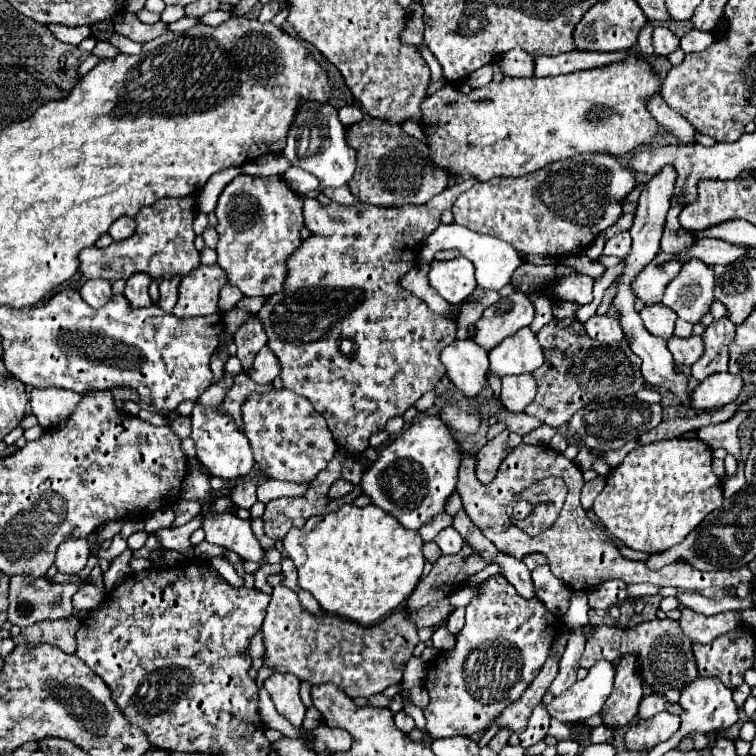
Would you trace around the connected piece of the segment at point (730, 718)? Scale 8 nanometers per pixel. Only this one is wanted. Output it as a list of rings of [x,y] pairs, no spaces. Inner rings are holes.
[[[698,677],[696,683],[692,683],[692,687],[684,687],[682,697],[680,697],[680,707],[684,709],[680,715],[682,725],[676,733],[680,739],[692,731],[710,733],[710,731],[730,729],[738,721],[738,707],[732,701],[732,691],[728,687],[724,687],[718,679],[700,679]]]

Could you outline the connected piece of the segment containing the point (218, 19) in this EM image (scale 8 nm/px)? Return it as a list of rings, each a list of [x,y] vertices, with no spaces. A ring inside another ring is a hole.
[[[216,9],[216,11],[212,11],[212,13],[208,13],[208,15],[202,15],[198,21],[200,23],[204,23],[204,25],[210,25],[210,27],[214,27],[214,25],[220,25],[222,21],[226,21],[226,19],[231,18],[230,11],[220,11],[220,9]]]

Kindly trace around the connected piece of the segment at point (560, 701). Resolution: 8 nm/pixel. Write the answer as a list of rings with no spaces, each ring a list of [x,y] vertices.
[[[598,661],[584,681],[576,681],[568,691],[560,693],[546,707],[552,719],[562,723],[580,723],[602,711],[608,695],[612,693],[614,665]]]

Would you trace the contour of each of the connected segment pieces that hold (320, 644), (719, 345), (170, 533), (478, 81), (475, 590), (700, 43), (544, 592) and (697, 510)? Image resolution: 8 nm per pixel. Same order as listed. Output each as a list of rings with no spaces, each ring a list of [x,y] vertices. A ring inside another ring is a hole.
[[[276,585],[268,605],[264,631],[264,665],[280,673],[292,673],[310,685],[336,683],[348,697],[370,697],[402,681],[406,661],[418,645],[418,627],[410,621],[406,609],[396,609],[388,619],[374,627],[360,627],[336,615],[308,613],[294,591]]]
[[[728,317],[714,319],[714,323],[706,329],[702,335],[706,351],[702,359],[692,365],[692,377],[696,381],[704,381],[714,373],[728,371],[728,343],[734,339],[734,329],[736,325]]]
[[[194,517],[190,523],[186,523],[184,527],[170,527],[163,529],[156,529],[154,531],[154,535],[160,539],[160,545],[164,547],[164,549],[176,549],[176,551],[184,551],[186,549],[186,553],[182,553],[184,557],[188,557],[188,549],[192,549],[192,543],[188,541],[190,539],[190,535],[192,535],[192,531],[194,529],[198,529],[200,527],[200,517]]]
[[[496,63],[485,65],[481,67],[474,73],[472,73],[468,78],[467,82],[472,88],[480,88],[487,85],[492,81],[494,73],[501,73],[501,69]]]
[[[466,585],[460,591],[456,591],[456,595],[450,595],[450,603],[454,607],[466,607],[478,593],[480,593],[480,585]]]
[[[692,29],[688,35],[682,37],[680,47],[682,47],[684,53],[700,53],[700,51],[704,51],[706,47],[710,47],[712,41],[714,41],[712,33],[704,33],[704,31]]]
[[[540,565],[532,571],[532,583],[534,583],[534,591],[536,597],[544,603],[544,607],[556,615],[562,617],[566,615],[568,607],[570,607],[570,597],[572,597],[572,589],[564,585],[564,581],[560,581],[548,565]]]
[[[668,439],[638,447],[608,473],[606,485],[594,499],[592,509],[610,535],[620,539],[626,547],[644,553],[664,553],[672,545],[680,543],[692,529],[696,529],[710,511],[722,507],[722,481],[714,475],[710,466],[712,449],[700,439]]]

